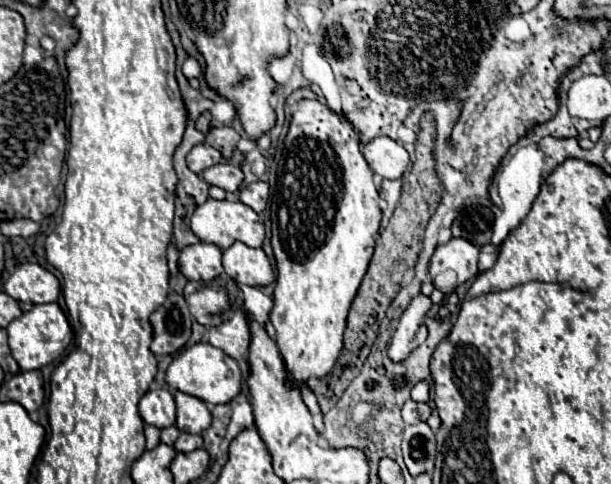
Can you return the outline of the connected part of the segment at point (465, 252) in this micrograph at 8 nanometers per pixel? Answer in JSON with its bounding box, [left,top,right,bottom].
[429,237,479,285]

